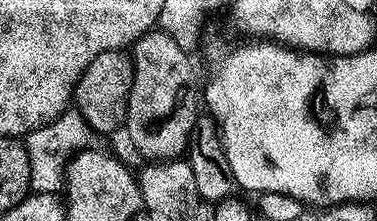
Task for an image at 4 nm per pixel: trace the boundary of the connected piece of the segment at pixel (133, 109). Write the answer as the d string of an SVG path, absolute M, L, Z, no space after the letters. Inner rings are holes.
M148 31L131 48L133 80L124 130L145 161L172 161L186 154L192 127L199 116L199 83L190 52L179 49L167 33Z

